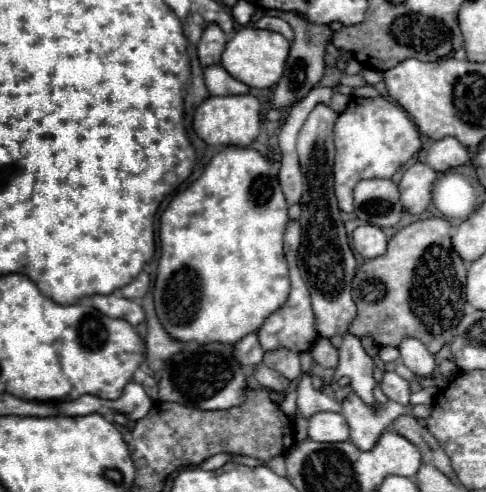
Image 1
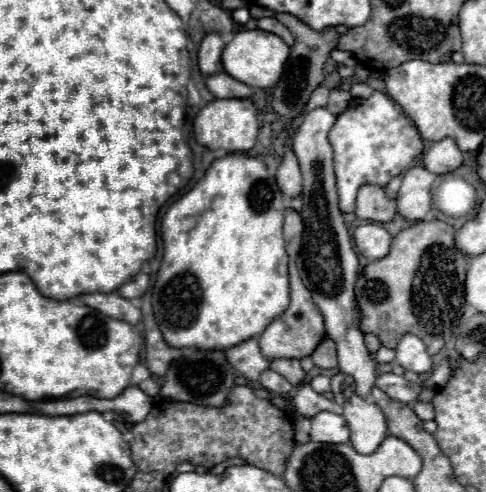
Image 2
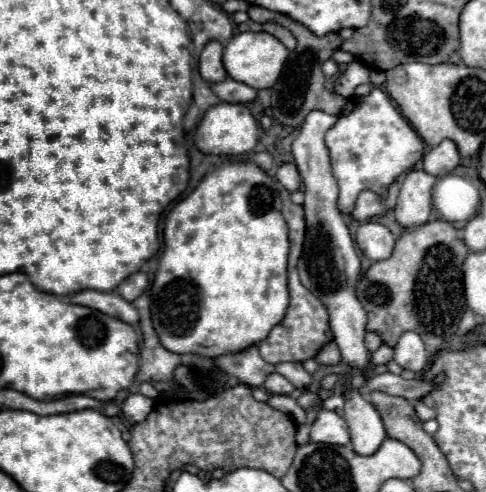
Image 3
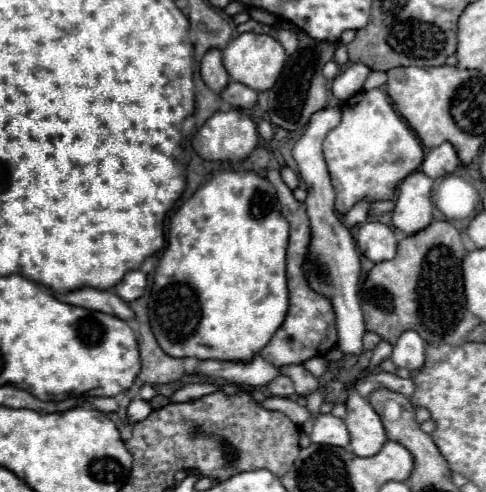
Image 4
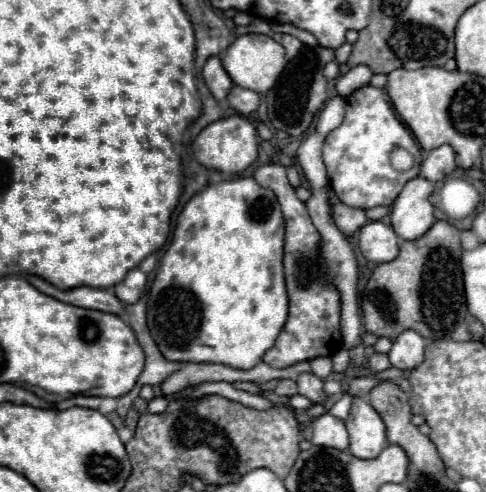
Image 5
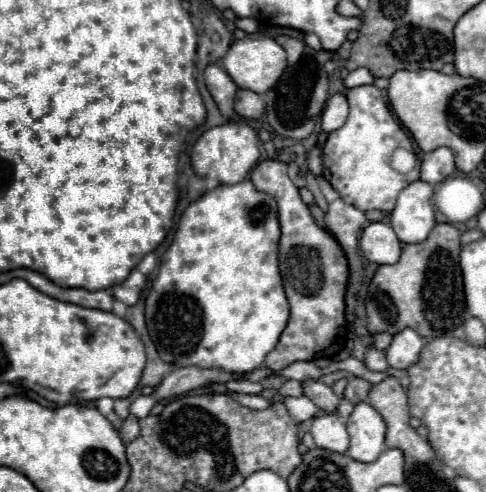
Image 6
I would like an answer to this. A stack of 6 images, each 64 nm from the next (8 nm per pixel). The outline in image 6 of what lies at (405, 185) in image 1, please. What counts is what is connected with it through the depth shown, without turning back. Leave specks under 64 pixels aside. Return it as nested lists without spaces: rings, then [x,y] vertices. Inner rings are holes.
[[[416,180],[408,184],[390,214],[390,224],[404,244],[426,240],[428,232],[436,226],[434,206],[430,202],[432,186],[424,184],[424,180]]]

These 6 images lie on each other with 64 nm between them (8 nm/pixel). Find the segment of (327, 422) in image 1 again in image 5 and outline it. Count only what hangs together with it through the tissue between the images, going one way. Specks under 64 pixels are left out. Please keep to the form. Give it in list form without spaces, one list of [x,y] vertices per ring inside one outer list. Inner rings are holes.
[[[324,414],[312,422],[312,428],[314,428],[312,444],[338,448],[338,450],[348,448],[348,432],[340,418],[334,418],[332,414]]]

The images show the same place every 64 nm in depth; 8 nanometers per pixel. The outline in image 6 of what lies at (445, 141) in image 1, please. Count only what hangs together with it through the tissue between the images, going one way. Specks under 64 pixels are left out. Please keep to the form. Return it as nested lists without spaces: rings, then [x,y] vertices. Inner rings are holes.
[[[436,148],[422,160],[422,180],[428,184],[438,184],[456,170],[454,154],[450,148]]]

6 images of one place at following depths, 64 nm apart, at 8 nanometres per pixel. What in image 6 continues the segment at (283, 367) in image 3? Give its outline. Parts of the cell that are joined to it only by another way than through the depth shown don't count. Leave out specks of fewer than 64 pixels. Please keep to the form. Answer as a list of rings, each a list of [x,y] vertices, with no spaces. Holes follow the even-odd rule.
[[[302,380],[302,388],[304,388],[304,396],[308,396],[320,410],[324,412],[334,412],[338,402],[340,402],[340,396],[336,396],[332,392],[330,386],[326,386],[324,382],[320,380]]]

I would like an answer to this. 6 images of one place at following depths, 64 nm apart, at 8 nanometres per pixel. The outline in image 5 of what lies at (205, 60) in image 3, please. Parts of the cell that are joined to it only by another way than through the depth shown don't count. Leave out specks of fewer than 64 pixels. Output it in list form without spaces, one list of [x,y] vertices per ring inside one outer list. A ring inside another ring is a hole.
[[[210,56],[202,68],[202,76],[204,76],[204,82],[206,86],[210,88],[212,96],[222,102],[226,100],[226,94],[230,92],[230,88],[234,86],[230,76],[226,74],[222,62],[220,62],[220,56]]]

